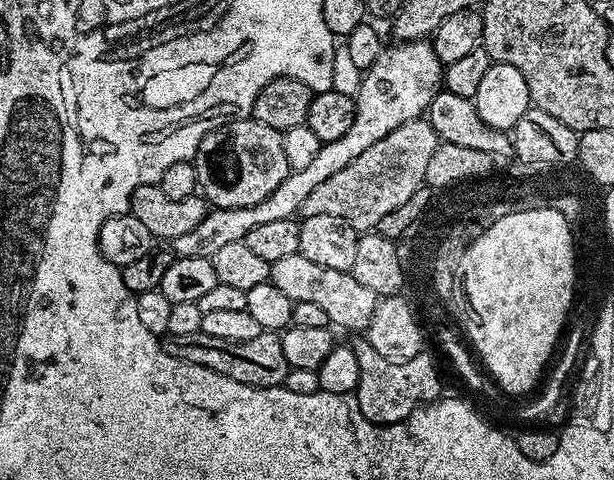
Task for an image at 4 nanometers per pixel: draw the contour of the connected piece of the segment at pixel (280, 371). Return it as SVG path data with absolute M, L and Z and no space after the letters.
M260 330L258 337L253 337L251 341L221 341L219 337L210 337L199 331L190 333L186 337L171 337L167 342L163 344L166 353L182 361L214 369L214 373L222 373L234 381L242 381L242 385L279 387L290 370L282 350L282 341L275 331Z

